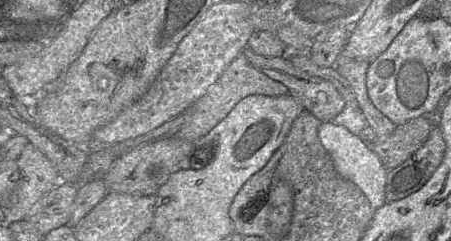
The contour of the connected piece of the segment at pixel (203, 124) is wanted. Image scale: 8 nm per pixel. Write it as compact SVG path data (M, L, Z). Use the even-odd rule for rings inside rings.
M241 53L231 62L218 80L207 89L206 93L183 112L184 123L175 136L182 140L194 142L219 124L245 97L249 95L282 96L286 94L288 94L288 89L283 83L271 79L253 67L245 55Z

